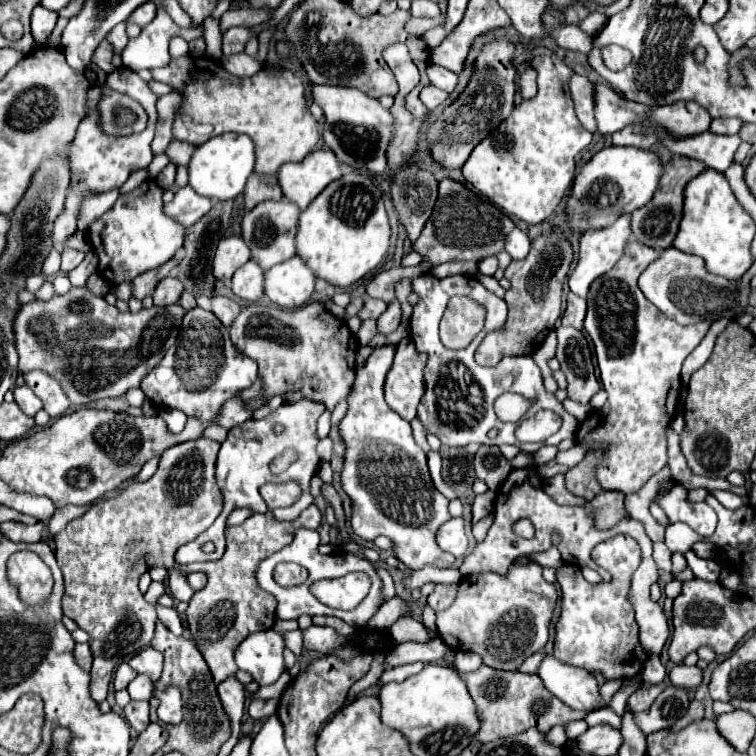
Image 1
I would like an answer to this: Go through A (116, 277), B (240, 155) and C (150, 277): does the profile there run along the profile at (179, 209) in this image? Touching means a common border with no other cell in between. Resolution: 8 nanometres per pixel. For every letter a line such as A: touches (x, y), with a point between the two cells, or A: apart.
A: touches (172, 218)
B: touches (200, 194)
C: apart

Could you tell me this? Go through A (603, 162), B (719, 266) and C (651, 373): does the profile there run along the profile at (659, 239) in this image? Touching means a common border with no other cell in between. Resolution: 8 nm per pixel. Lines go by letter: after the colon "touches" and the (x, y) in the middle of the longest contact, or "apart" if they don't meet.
A: touches (654, 192)
B: touches (683, 205)
C: touches (646, 244)

